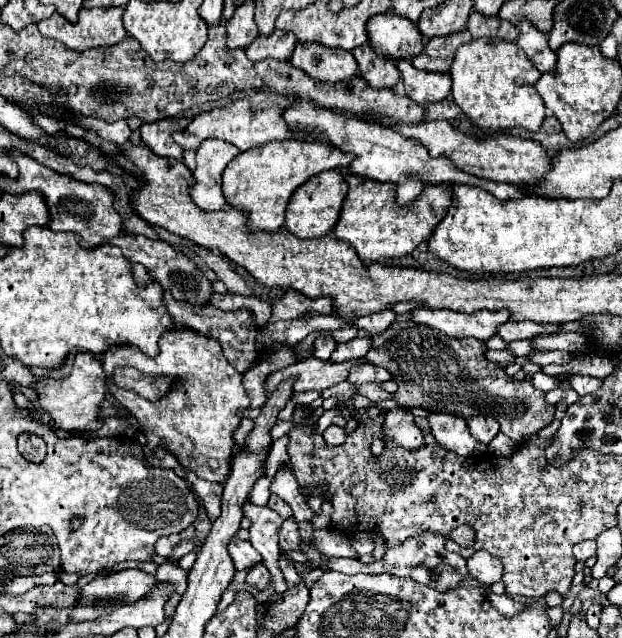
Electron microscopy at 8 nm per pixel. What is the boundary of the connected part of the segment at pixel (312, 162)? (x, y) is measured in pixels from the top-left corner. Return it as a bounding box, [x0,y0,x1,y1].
[224,140,354,232]

